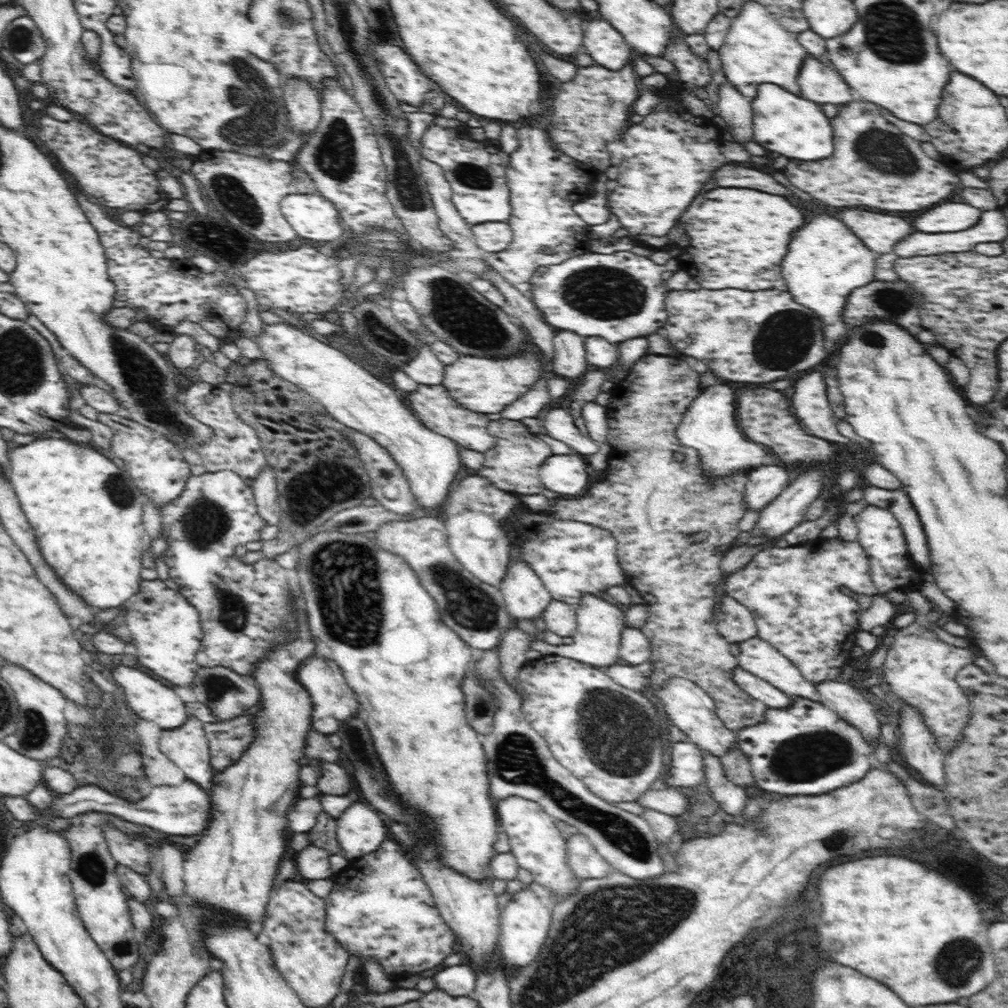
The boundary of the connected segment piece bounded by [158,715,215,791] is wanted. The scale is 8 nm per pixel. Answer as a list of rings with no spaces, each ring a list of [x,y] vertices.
[[[189,715],[181,727],[163,729],[158,742],[160,750],[184,772],[188,780],[208,791],[214,784],[215,772],[210,765],[209,742],[200,719]]]

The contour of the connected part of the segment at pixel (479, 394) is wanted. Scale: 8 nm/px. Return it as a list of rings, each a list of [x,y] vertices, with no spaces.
[[[524,349],[509,357],[472,357],[460,355],[456,362],[444,368],[442,385],[448,389],[450,397],[460,405],[474,412],[494,414],[518,400],[520,396],[536,384],[542,371],[542,360],[534,350]]]

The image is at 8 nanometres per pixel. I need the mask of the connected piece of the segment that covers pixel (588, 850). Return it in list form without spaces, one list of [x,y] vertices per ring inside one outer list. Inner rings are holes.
[[[574,834],[566,840],[568,866],[578,878],[604,878],[611,866],[582,834]]]

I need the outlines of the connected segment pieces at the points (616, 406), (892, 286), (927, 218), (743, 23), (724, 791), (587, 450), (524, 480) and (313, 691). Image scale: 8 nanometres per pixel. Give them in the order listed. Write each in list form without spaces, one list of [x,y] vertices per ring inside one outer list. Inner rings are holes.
[[[648,354],[648,356],[641,358],[640,362],[636,361],[628,371],[629,373],[625,378],[622,381],[617,382],[614,386],[611,391],[609,404],[606,406],[607,422],[609,425],[608,443],[612,446],[612,451],[607,460],[604,480],[602,480],[602,482],[592,482],[587,488],[587,493],[583,494],[581,497],[566,498],[566,500],[560,498],[556,504],[550,506],[549,514],[560,520],[585,522],[586,524],[600,526],[604,530],[613,533],[617,542],[617,559],[620,561],[620,566],[624,571],[626,580],[631,586],[638,590],[647,606],[648,618],[640,630],[648,638],[650,644],[652,644],[652,656],[650,656],[649,662],[652,663],[654,667],[651,677],[670,678],[672,674],[676,674],[676,676],[679,677],[690,678],[695,681],[696,686],[700,686],[700,689],[706,692],[710,698],[712,698],[712,701],[715,702],[716,715],[720,717],[720,720],[722,720],[722,723],[724,723],[728,729],[736,731],[741,728],[754,726],[764,720],[768,706],[760,700],[751,698],[740,686],[738,686],[737,682],[734,682],[733,670],[736,667],[739,667],[739,661],[736,657],[733,657],[732,652],[730,652],[731,643],[727,642],[717,632],[716,624],[713,623],[713,615],[716,613],[716,607],[720,600],[720,597],[716,595],[716,586],[722,582],[722,576],[724,575],[724,572],[720,569],[720,560],[722,560],[725,550],[728,550],[735,542],[736,534],[739,534],[739,530],[726,530],[726,536],[724,536],[724,532],[720,532],[720,534],[716,534],[716,536],[702,532],[702,530],[718,530],[718,520],[720,520],[720,522],[726,520],[726,518],[714,518],[714,496],[710,496],[708,492],[710,492],[712,488],[714,488],[714,490],[722,490],[722,488],[724,488],[724,496],[726,496],[726,498],[718,498],[718,500],[724,500],[724,506],[728,506],[728,510],[730,510],[730,506],[736,506],[736,502],[734,502],[734,498],[728,498],[728,496],[730,496],[730,494],[736,494],[736,492],[744,492],[745,484],[748,482],[748,473],[738,471],[733,475],[725,477],[708,477],[708,475],[702,473],[702,467],[700,467],[700,461],[698,461],[698,451],[694,448],[685,447],[682,443],[678,442],[678,437],[676,437],[676,427],[682,423],[684,413],[688,410],[690,403],[703,389],[700,386],[700,373],[694,371],[686,361],[680,359],[680,356],[676,356],[675,354],[670,356]],[[678,452],[680,452],[680,454],[685,454],[684,460],[676,460],[674,454],[678,454]],[[688,534],[692,534],[690,538],[694,538],[694,544],[688,544]]]
[[[900,279],[894,282],[874,280],[870,282],[870,284],[866,284],[866,286],[854,289],[853,292],[849,294],[841,317],[844,322],[848,322],[848,324],[852,324],[852,326],[860,326],[860,324],[866,324],[866,322],[872,322],[876,319],[878,319],[878,321],[896,323],[910,332],[912,337],[916,337],[921,330],[924,330],[921,325],[921,302],[922,297],[919,296],[918,292],[911,289],[908,283],[904,283],[900,281]]]
[[[942,202],[940,206],[926,210],[913,222],[916,231],[928,234],[960,232],[980,221],[982,211],[962,202]]]
[[[746,2],[730,23],[726,42],[720,46],[720,60],[724,76],[742,95],[753,99],[758,84],[770,82],[800,96],[798,75],[805,58],[805,48],[798,46],[798,34],[788,30],[783,21],[762,3]]]
[[[703,751],[704,756],[704,782],[707,784],[714,800],[719,804],[719,811],[728,814],[742,815],[747,805],[746,791],[736,783],[730,781],[724,773],[721,760],[717,756]]]
[[[561,408],[550,409],[544,414],[544,430],[546,434],[560,442],[564,442],[576,452],[585,454],[596,454],[598,452],[598,444],[590,437],[590,435],[582,434],[582,430],[574,423],[574,418],[570,412]]]
[[[518,420],[491,421],[488,424],[488,434],[495,438],[496,446],[489,448],[484,454],[483,467],[477,470],[478,475],[486,477],[496,488],[511,492],[517,496],[526,494],[541,494],[545,486],[539,475],[541,464],[552,455],[548,444],[538,435],[528,431],[528,428]]]
[[[314,658],[314,660],[307,660],[297,670],[297,679],[301,686],[310,694],[310,698],[312,698],[311,728],[315,731],[326,735],[334,734],[342,722],[352,718],[356,713],[360,714],[361,706],[358,696],[354,693],[354,690],[350,689],[338,665],[332,659]]]

